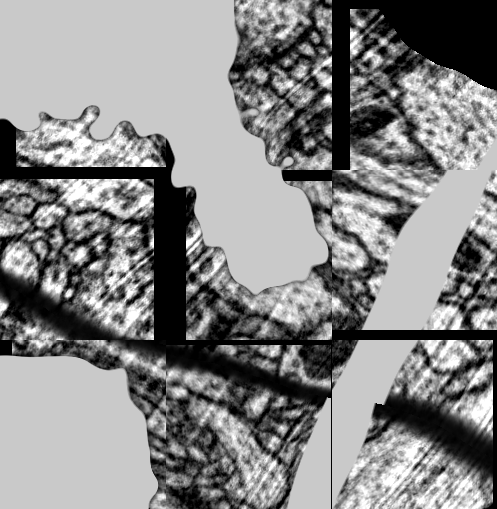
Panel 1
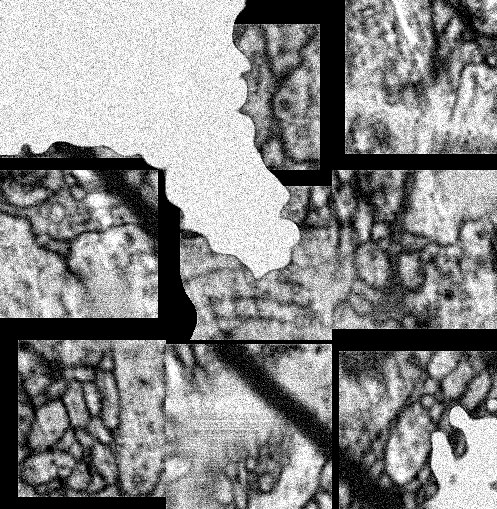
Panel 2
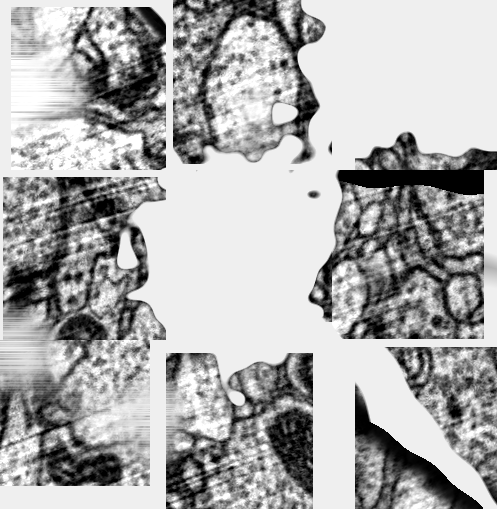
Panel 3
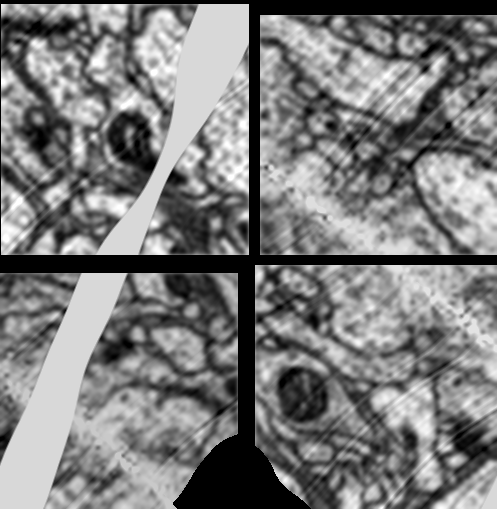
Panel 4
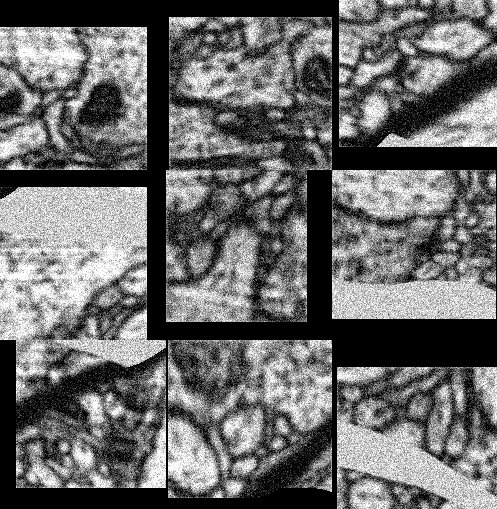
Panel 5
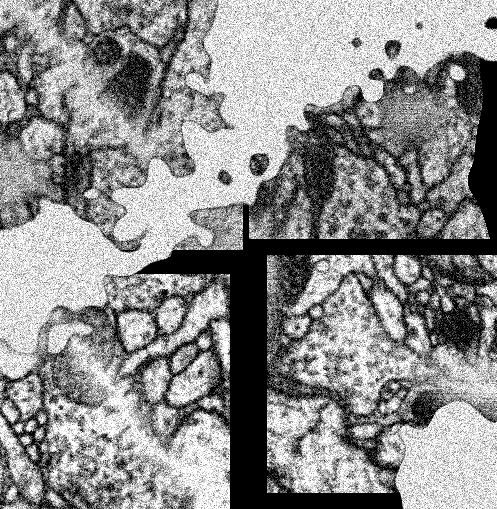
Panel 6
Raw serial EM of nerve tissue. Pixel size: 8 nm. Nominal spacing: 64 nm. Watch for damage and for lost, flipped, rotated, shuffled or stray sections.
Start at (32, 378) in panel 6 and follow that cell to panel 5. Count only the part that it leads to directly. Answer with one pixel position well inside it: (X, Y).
(243, 433)

